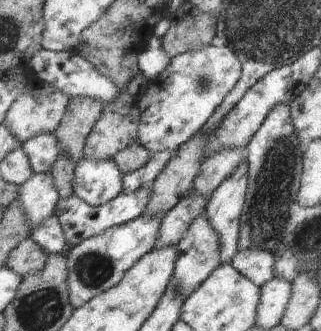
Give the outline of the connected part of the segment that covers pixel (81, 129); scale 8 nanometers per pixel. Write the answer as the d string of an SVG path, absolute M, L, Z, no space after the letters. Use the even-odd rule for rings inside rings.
M70 97L66 113L53 134L58 140L61 151L64 151L74 164L84 158L86 137L98 121L103 108L100 101L88 97Z

